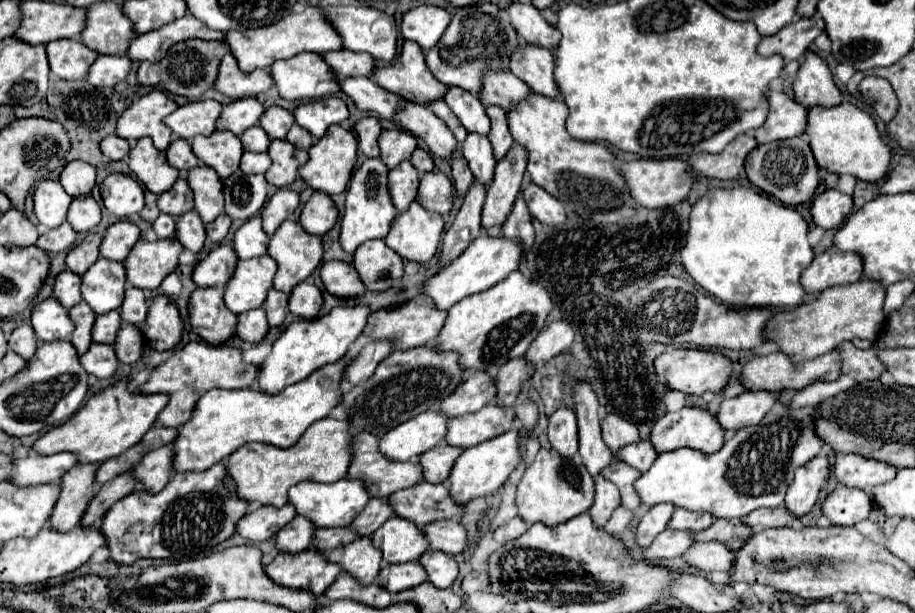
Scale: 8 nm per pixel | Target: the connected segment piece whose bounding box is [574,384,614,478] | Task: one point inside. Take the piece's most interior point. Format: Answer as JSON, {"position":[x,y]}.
{"position":[595,455]}

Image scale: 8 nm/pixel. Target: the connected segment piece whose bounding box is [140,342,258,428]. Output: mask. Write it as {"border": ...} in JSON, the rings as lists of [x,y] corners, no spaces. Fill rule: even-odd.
{"border":[[[190,342],[182,350],[174,352],[166,362],[162,362],[150,380],[140,386],[140,392],[144,394],[156,394],[156,392],[168,392],[170,402],[168,406],[160,412],[158,422],[162,426],[176,426],[180,428],[182,424],[192,418],[192,408],[196,408],[196,400],[204,396],[204,392],[212,388],[252,388],[256,384],[256,364],[248,364],[242,360],[242,352],[234,346],[210,346],[206,342]]]}

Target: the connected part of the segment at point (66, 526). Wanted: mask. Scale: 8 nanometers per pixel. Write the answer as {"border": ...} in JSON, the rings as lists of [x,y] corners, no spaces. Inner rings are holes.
{"border":[[[76,464],[62,478],[62,494],[52,510],[50,526],[68,532],[84,516],[88,500],[96,496],[96,472],[100,464]]]}

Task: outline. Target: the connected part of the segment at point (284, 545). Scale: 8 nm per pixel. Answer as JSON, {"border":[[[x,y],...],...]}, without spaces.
{"border":[[[296,516],[290,524],[286,524],[278,534],[276,534],[276,544],[278,550],[282,552],[302,552],[306,548],[312,546],[314,542],[314,532],[318,528],[312,528],[312,524],[308,524],[308,520],[304,520],[304,516]]]}

